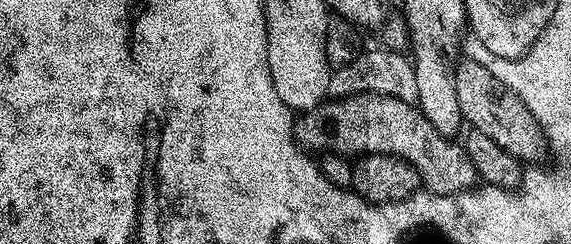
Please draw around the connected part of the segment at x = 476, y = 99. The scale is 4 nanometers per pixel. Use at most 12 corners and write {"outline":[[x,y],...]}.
{"outline":[[488,64],[456,66],[459,111],[518,163],[545,130]]}

